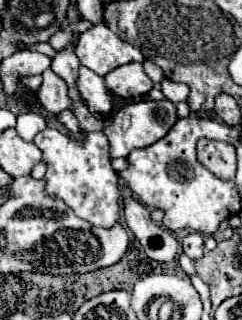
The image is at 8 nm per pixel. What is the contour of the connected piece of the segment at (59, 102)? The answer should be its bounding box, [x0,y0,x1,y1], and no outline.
[37,69,71,115]

